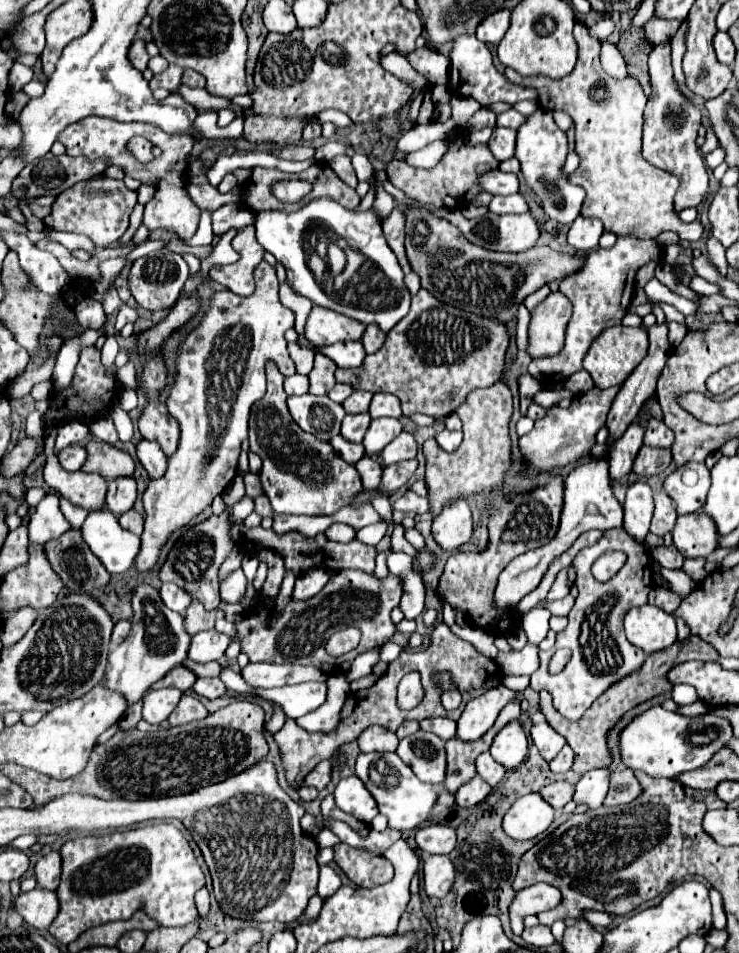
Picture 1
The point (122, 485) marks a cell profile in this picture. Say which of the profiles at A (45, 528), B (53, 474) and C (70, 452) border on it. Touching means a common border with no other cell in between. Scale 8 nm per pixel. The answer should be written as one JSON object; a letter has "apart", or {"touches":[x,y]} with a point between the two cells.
{"A":"apart","B":{"touches":[105,495]},"C":"apart"}

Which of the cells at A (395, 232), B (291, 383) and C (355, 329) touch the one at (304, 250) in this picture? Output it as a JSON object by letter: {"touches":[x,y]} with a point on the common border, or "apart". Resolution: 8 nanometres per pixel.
{"A":{"touches":[391,249]},"B":"apart","C":{"touches":[341,314]}}

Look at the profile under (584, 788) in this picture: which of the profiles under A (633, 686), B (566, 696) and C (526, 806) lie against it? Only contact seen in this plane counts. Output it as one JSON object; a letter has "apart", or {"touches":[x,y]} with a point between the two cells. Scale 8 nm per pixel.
{"A":{"touches":[595,768]},"B":"apart","C":"apart"}

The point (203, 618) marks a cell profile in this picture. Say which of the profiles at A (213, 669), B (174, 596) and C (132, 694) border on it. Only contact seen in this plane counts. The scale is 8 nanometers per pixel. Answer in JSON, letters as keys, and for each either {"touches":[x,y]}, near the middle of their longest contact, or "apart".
{"A":"apart","B":{"touches":[188,606]},"C":{"touches":[185,627]}}

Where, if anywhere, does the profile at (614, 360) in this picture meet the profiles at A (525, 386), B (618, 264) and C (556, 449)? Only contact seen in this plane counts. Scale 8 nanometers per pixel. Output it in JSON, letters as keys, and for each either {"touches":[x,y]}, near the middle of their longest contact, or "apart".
{"A":"apart","B":{"touches":[594,340]},"C":{"touches":[607,387]}}

